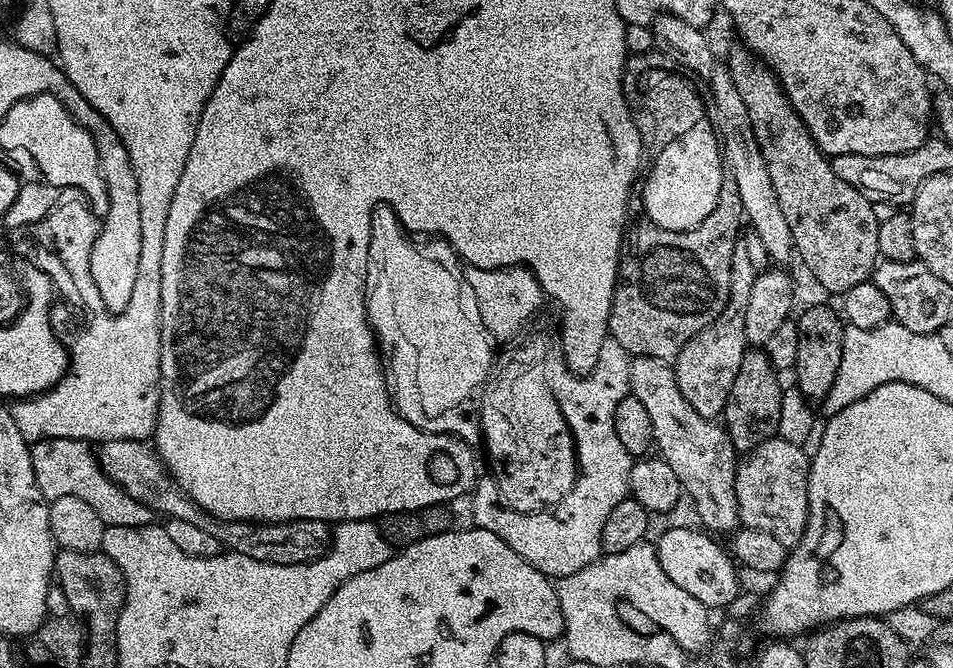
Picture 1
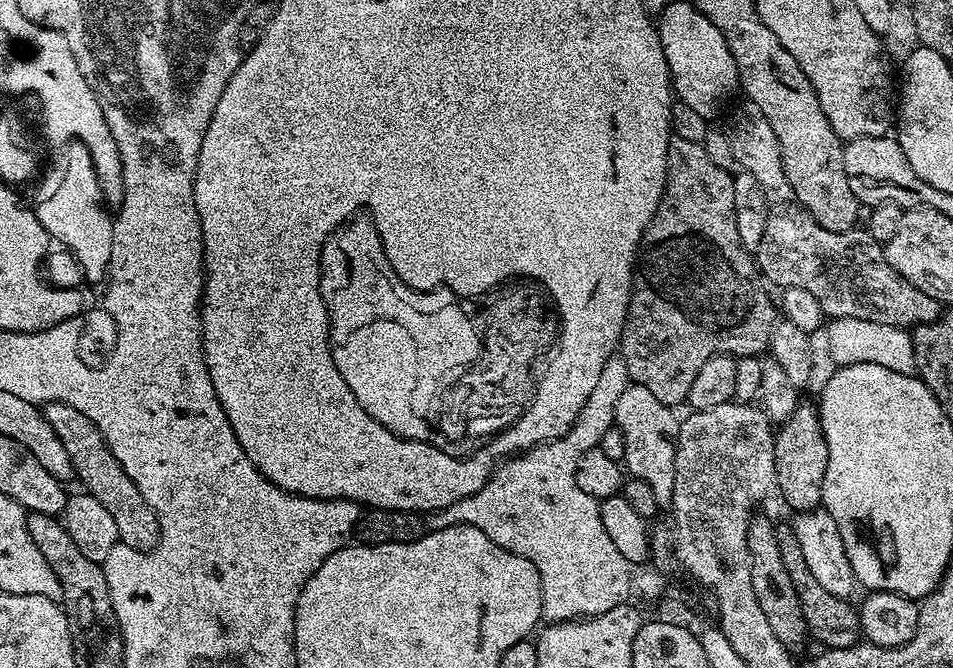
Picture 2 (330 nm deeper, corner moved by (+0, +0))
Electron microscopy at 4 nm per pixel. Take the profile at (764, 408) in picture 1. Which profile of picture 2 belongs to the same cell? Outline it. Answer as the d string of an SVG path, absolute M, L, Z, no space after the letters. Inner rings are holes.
M753 515L750 526L746 530L746 550L750 554L750 586L754 586L754 598L758 598L758 606L762 606L762 614L766 614L766 622L774 629L774 634L783 644L795 646L806 640L804 615L798 602L798 594L794 590L794 582L790 582L790 574L786 574L786 565L782 563L782 550L778 550L777 525L772 524L768 516Z

